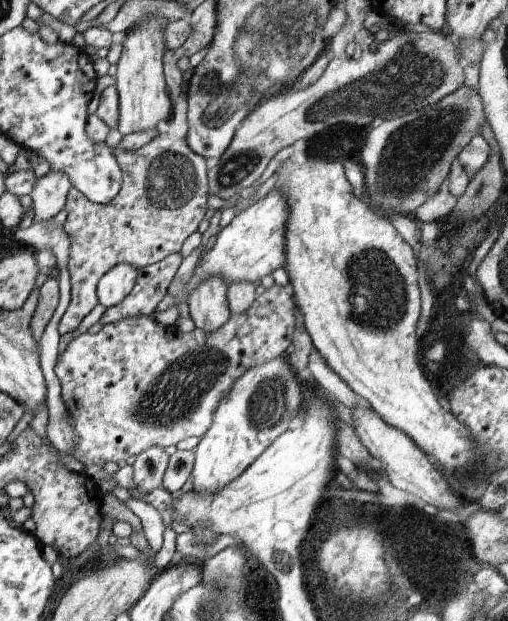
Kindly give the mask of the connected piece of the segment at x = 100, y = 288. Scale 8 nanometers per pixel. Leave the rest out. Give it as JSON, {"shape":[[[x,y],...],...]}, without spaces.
{"shape":[[[119,263],[111,267],[97,283],[98,302],[107,309],[119,304],[135,286],[138,270],[129,263]]]}

